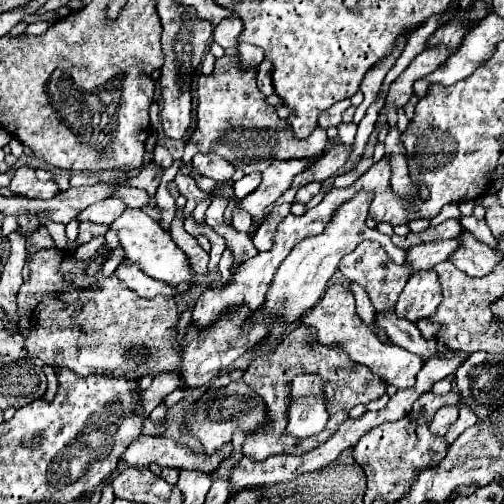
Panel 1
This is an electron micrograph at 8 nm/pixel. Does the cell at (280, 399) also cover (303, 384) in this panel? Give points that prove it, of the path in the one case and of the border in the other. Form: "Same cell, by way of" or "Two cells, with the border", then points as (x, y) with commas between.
Two cells, with the border (329, 415), (326, 411), (323, 394), (323, 378), (314, 374), (298, 375), (290, 383), (292, 402), (288, 409), (289, 421), (286, 429)

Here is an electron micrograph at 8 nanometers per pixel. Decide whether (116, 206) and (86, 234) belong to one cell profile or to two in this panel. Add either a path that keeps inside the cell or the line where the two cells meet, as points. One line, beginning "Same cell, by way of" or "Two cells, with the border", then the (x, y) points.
Two cells, with the border (79, 222), (93, 221), (94, 223), (101, 223), (109, 226)

